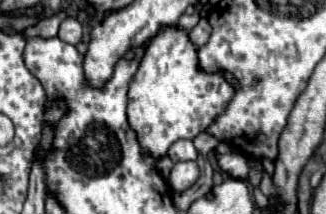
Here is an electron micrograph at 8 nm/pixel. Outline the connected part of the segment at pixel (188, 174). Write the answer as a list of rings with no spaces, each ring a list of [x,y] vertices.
[[[183,161],[175,163],[171,173],[169,173],[169,183],[175,191],[185,191],[189,189],[195,181],[199,179],[199,167],[195,161]]]

